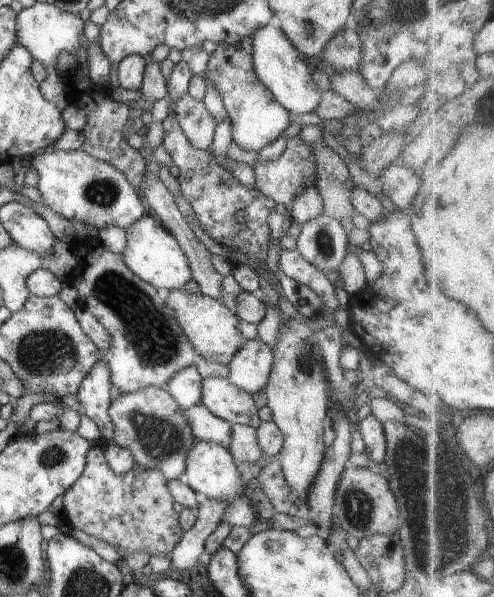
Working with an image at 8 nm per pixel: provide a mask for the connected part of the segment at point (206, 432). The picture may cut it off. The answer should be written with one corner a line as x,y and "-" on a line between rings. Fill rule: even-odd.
201,404
180,411
197,440
220,444
228,448
232,425
230,422
213,416
213,413

